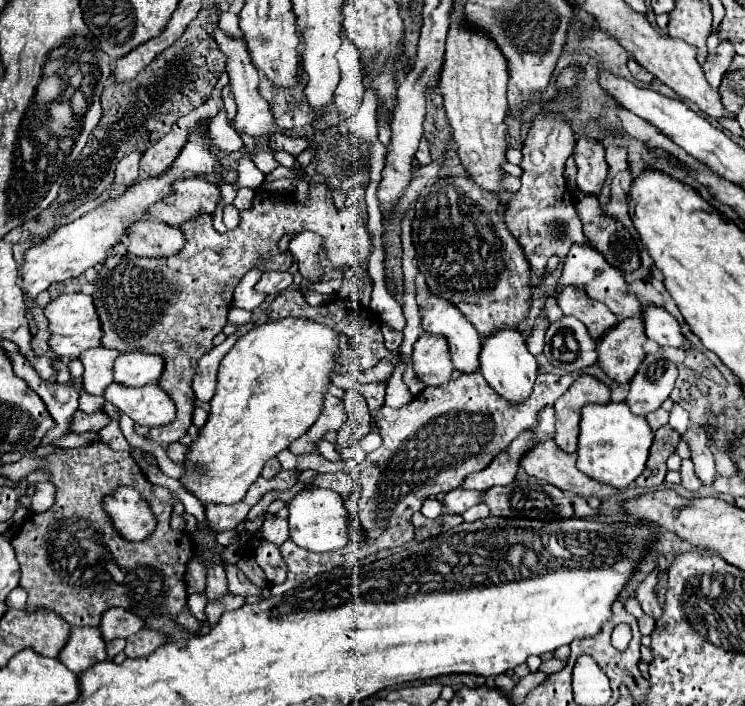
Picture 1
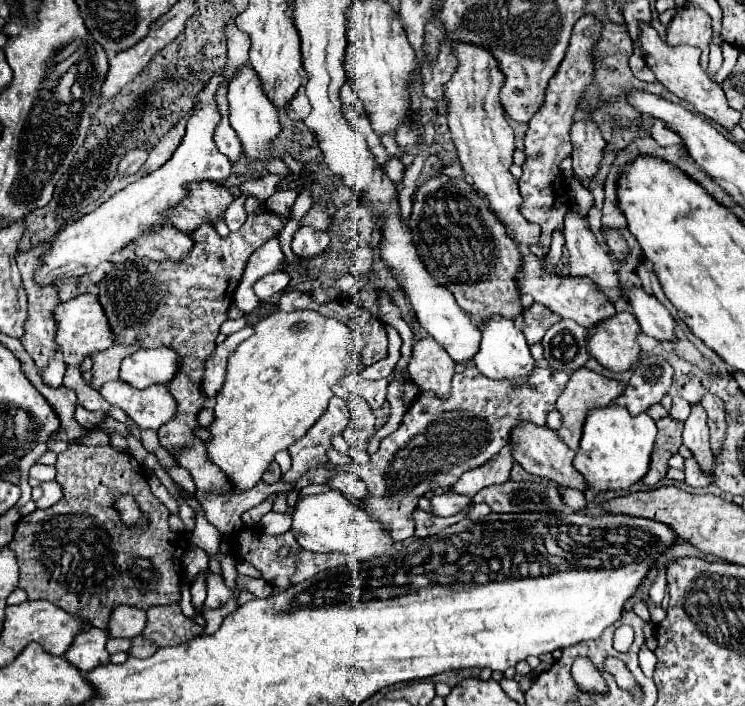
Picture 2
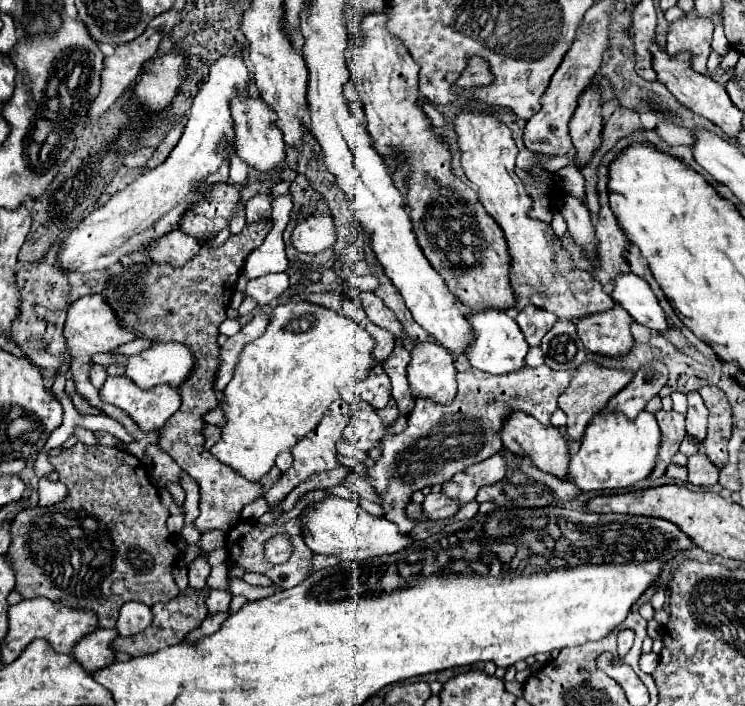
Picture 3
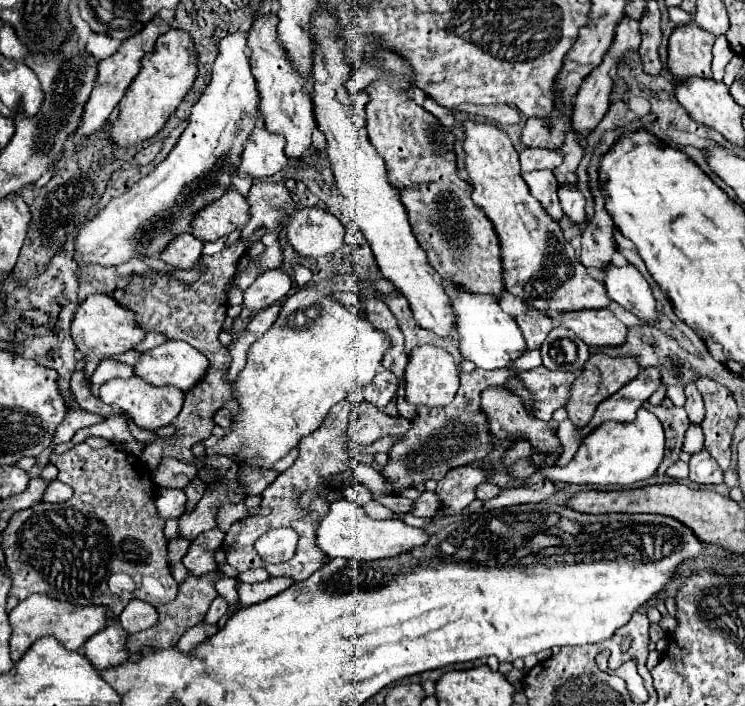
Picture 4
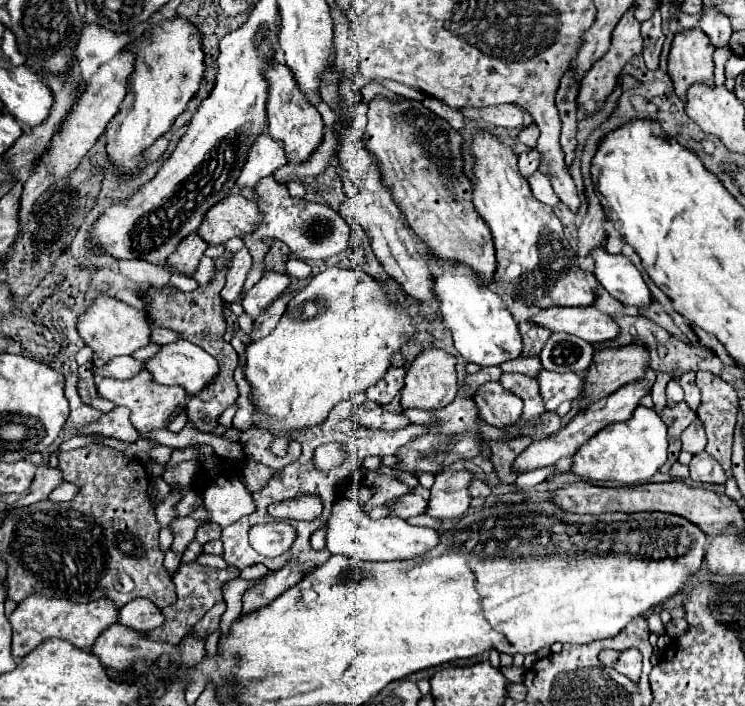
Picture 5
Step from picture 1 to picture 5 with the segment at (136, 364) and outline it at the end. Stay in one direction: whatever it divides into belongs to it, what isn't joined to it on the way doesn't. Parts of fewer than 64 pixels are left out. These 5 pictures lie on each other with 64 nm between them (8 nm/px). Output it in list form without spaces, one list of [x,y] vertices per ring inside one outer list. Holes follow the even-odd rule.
[[[178,340],[160,348],[160,352],[148,360],[146,370],[154,376],[158,384],[178,384],[186,394],[194,396],[216,378],[216,358],[204,352],[200,346]]]

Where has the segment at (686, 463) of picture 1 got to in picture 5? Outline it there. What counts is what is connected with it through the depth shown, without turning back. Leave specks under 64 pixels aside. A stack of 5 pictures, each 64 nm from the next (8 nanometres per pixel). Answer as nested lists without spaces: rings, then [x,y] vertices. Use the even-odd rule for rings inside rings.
[[[700,452],[690,462],[690,478],[696,482],[708,482],[708,484],[724,484],[726,472],[712,456],[706,452]]]

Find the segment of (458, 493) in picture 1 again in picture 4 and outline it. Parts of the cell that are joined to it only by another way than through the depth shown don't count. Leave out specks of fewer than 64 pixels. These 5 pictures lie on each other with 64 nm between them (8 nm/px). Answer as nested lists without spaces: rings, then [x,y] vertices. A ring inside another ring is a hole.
[[[424,490],[424,492],[420,494],[420,498],[412,502],[412,510],[410,510],[408,514],[434,518],[434,516],[438,514],[438,506],[440,506],[440,502],[438,502],[438,496],[436,496],[434,492],[428,492],[428,490]]]

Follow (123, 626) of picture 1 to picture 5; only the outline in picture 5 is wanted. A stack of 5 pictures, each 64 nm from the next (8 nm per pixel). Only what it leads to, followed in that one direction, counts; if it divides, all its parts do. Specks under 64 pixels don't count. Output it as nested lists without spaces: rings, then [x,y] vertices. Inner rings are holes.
[[[134,598],[120,608],[120,624],[130,626],[138,632],[154,630],[162,624],[162,620],[162,610],[144,598]]]

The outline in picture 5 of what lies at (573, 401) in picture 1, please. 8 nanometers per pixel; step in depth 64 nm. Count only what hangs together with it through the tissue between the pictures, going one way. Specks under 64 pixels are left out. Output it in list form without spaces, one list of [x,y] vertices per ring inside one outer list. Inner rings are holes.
[[[604,348],[594,356],[594,368],[588,368],[584,380],[584,402],[580,408],[616,392],[618,388],[644,378],[648,368],[646,348]]]

